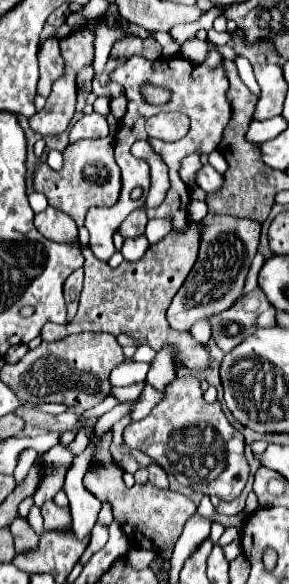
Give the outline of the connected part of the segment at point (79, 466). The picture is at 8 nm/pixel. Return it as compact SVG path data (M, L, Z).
M85 449L81 455L77 455L67 471L63 491L69 499L69 513L73 521L73 533L77 539L87 539L91 535L91 529L95 527L97 513L101 509L101 501L93 497L85 487L83 487L83 477L89 469L89 457L91 451Z

